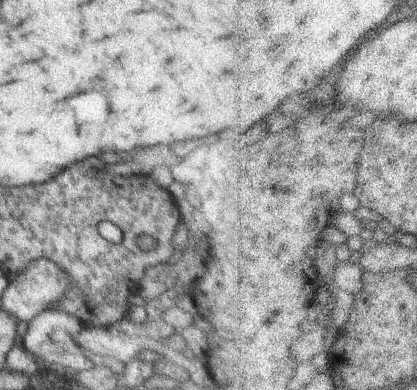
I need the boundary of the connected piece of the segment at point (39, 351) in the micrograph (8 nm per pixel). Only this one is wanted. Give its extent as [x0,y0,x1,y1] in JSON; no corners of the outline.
[19,309,84,370]

